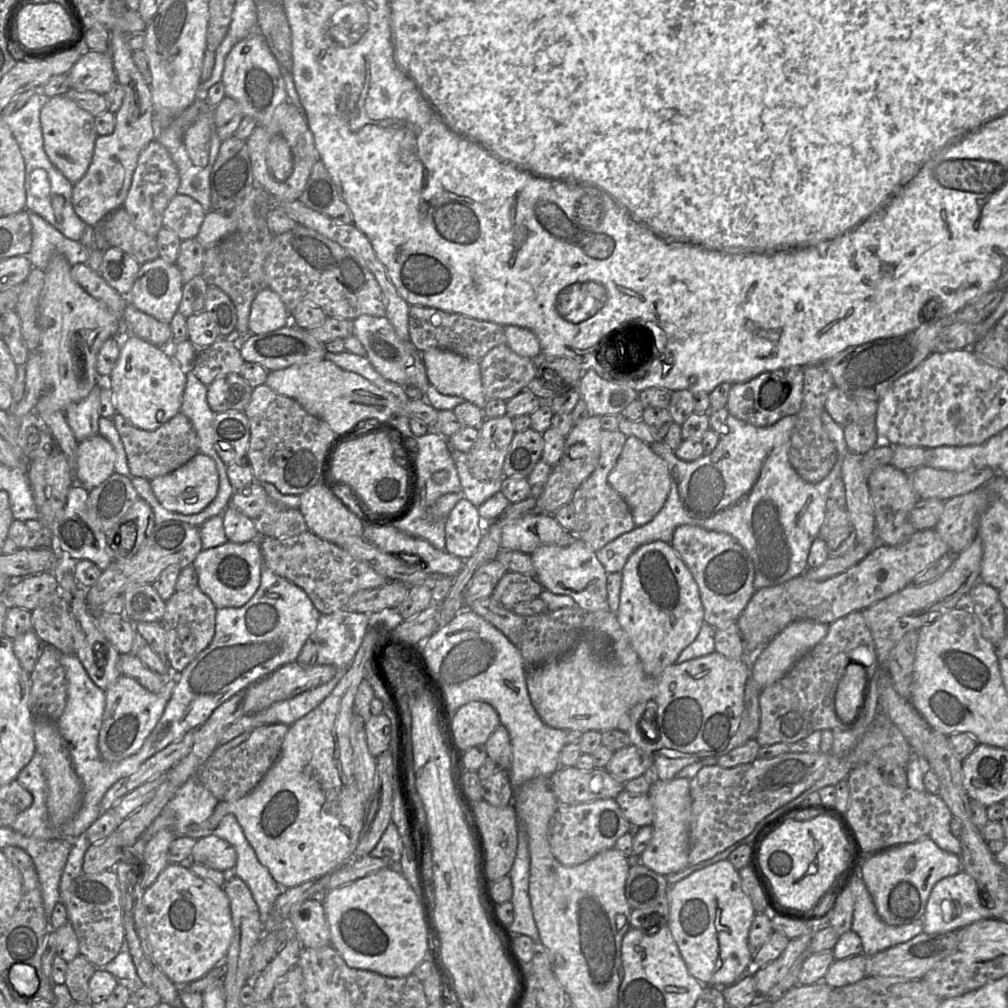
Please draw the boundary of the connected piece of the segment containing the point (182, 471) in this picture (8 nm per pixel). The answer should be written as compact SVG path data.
M198 453L175 471L150 480L150 485L155 497L165 509L183 515L194 515L203 511L216 497L218 471L212 458Z

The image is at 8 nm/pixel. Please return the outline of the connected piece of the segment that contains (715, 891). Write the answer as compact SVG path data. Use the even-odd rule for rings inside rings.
M728 859L691 873L670 885L667 891L669 918L667 925L689 973L704 985L732 985L741 977L753 975L753 951L748 945L749 930L755 917L752 901L744 892L738 870Z

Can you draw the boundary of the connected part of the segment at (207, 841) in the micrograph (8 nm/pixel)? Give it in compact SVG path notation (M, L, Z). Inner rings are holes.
M207 836L197 839L190 861L224 873L231 873L236 866L237 853L227 841L217 836Z

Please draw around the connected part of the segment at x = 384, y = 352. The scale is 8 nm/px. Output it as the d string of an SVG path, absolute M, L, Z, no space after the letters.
M360 315L353 320L354 335L366 350L366 357L384 378L399 385L414 385L424 395L430 386L426 368L419 351L411 340L404 340L398 336L386 316Z

